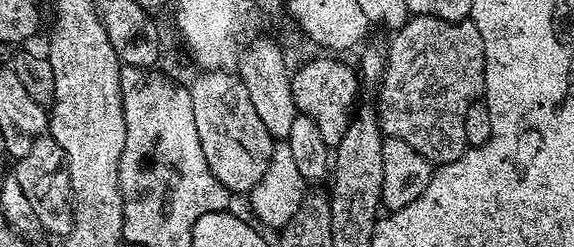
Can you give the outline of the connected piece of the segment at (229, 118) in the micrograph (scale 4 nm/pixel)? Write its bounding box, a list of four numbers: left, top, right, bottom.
[189,68,277,195]

